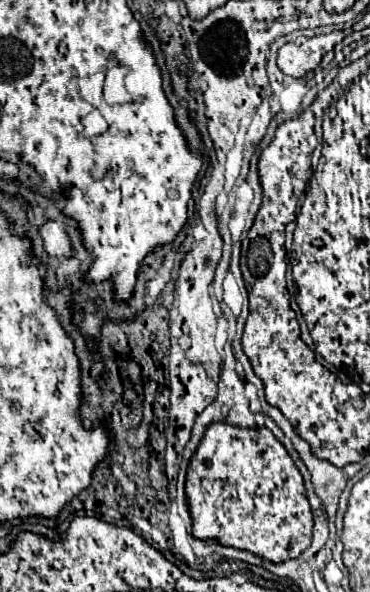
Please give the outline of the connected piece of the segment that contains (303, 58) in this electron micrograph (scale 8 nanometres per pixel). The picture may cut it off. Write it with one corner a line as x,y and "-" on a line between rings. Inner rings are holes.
333,31
330,34
321,34
309,38
305,44
295,46
295,44
285,44
279,48
277,56
277,66
293,78
303,78
309,70
313,70
325,52
342,42
345,34
343,31

